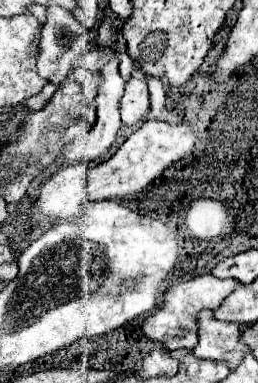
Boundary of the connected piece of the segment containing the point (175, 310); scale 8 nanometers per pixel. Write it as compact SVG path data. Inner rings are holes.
M202 274L196 278L190 278L186 282L180 282L176 286L172 286L166 294L164 294L164 304L162 308L158 308L154 314L150 314L144 324L142 324L142 334L152 340L162 344L166 350L178 350L178 348L188 348L192 350L198 342L196 338L196 320L194 316L200 310L216 310L222 304L222 298L226 298L234 288L238 286L238 282L234 280L222 280L216 278L212 274Z

